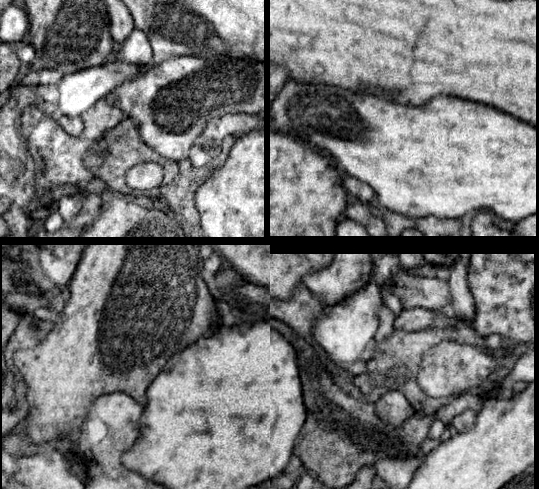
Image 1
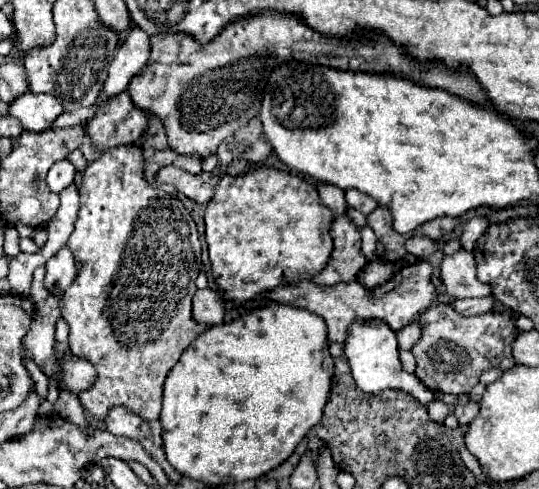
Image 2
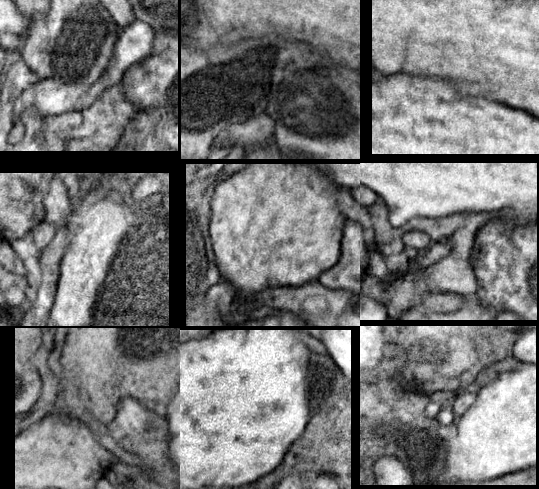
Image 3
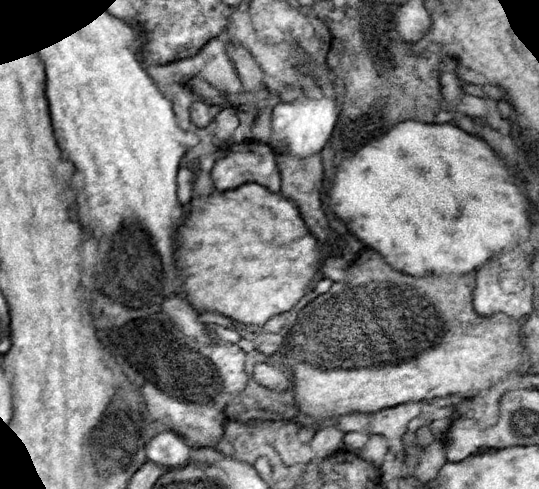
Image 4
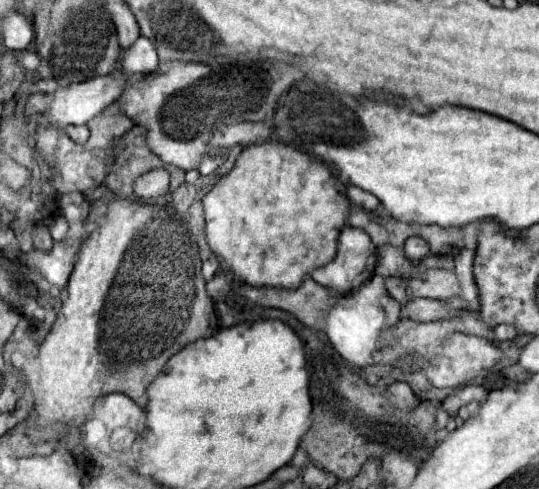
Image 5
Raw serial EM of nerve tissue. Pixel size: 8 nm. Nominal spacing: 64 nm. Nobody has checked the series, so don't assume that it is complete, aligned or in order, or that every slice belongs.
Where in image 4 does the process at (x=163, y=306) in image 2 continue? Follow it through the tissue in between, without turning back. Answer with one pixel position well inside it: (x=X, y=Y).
(x=382, y=337)

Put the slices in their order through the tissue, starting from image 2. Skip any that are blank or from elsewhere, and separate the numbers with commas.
2, 3, 4, 5, 1

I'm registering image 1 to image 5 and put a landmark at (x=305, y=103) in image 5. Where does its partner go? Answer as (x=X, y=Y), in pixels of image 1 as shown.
(x=301, y=94)

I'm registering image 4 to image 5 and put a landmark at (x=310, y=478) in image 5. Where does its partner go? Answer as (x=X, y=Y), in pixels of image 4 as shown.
(x=455, y=97)

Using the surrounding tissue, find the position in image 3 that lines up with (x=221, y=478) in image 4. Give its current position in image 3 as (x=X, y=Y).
(x=86, y=77)

